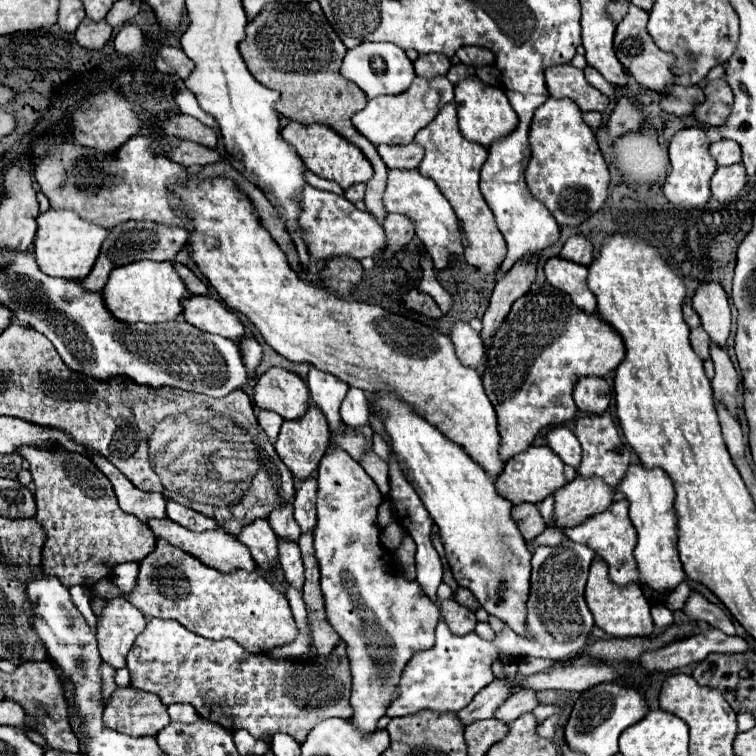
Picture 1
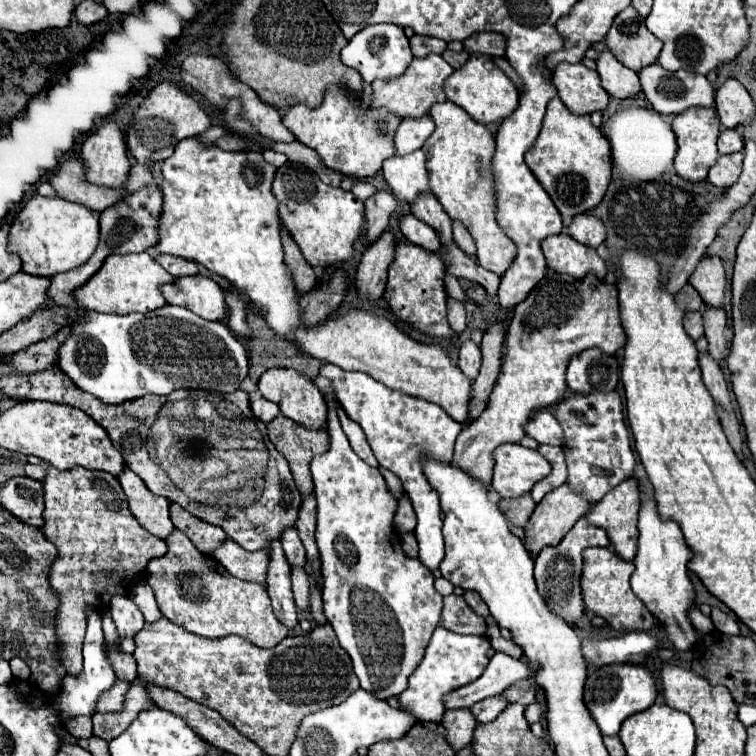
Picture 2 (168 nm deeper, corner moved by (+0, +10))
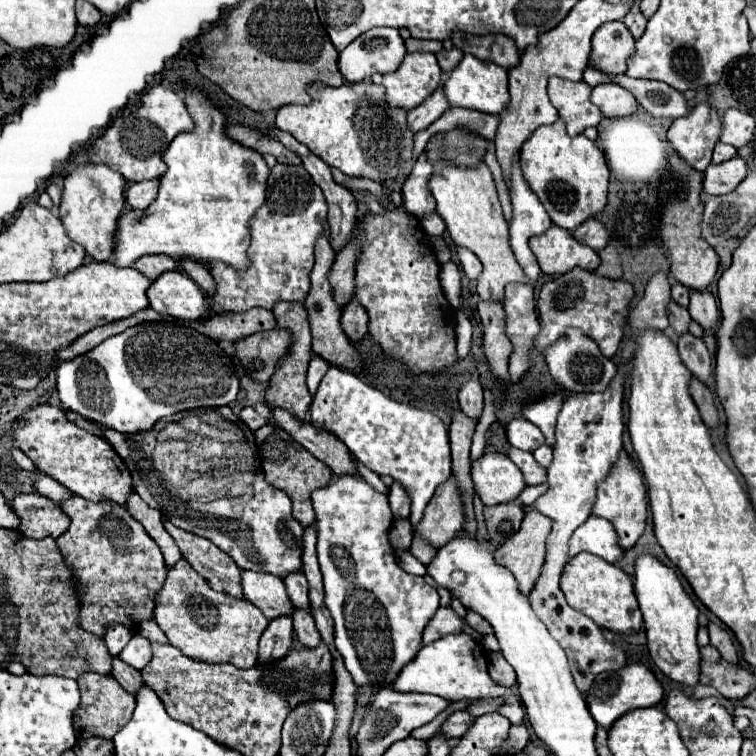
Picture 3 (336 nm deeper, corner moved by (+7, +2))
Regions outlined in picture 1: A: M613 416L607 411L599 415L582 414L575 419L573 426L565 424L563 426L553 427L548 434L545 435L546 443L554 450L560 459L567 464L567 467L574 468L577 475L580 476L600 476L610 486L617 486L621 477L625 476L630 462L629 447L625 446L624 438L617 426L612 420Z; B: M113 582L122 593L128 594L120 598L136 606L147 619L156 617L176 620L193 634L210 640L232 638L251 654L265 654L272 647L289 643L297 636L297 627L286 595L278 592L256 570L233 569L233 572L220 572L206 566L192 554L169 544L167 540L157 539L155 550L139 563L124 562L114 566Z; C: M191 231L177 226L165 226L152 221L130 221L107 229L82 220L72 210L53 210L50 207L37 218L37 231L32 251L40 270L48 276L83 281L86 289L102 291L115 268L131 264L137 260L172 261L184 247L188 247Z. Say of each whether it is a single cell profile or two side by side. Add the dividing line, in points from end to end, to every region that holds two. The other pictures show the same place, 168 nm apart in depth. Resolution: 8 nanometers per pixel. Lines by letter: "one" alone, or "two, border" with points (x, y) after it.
A: two, border (572, 426), (571, 428), (579, 441), (582, 453), (581, 461), (575, 469)
B: two, border (139, 563), (133, 588), (126, 593)
C: two, border (110, 229), (109, 234), (102, 242), (99, 254), (83, 280)

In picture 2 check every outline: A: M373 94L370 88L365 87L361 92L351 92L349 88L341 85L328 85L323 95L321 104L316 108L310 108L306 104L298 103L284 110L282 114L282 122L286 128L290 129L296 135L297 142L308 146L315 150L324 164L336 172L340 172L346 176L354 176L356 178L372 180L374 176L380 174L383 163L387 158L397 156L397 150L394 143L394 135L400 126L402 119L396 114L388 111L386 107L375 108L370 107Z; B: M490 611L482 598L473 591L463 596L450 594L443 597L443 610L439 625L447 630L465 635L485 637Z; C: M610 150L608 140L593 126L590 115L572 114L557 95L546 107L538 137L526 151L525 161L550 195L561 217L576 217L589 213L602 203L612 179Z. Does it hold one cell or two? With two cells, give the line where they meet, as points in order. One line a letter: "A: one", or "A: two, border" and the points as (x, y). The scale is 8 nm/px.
A: one
B: two, border (463, 596), (464, 601), (477, 615), (488, 620)
C: one

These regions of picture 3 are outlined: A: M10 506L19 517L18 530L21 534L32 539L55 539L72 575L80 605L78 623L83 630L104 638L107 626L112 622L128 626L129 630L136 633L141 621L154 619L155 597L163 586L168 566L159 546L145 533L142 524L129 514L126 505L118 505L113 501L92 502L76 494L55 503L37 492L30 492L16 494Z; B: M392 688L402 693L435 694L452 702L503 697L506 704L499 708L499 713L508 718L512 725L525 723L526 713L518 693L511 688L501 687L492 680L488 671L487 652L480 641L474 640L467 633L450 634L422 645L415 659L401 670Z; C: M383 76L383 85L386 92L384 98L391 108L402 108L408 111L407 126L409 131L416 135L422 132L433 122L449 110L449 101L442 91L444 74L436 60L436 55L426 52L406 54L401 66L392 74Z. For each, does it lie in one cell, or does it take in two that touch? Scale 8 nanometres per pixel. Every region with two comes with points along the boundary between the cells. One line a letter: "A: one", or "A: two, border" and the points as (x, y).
A: two, border (58, 503), (57, 505), (69, 522), (66, 529), (55, 539)
B: one
C: two, border (441, 85), (419, 105), (407, 110)

